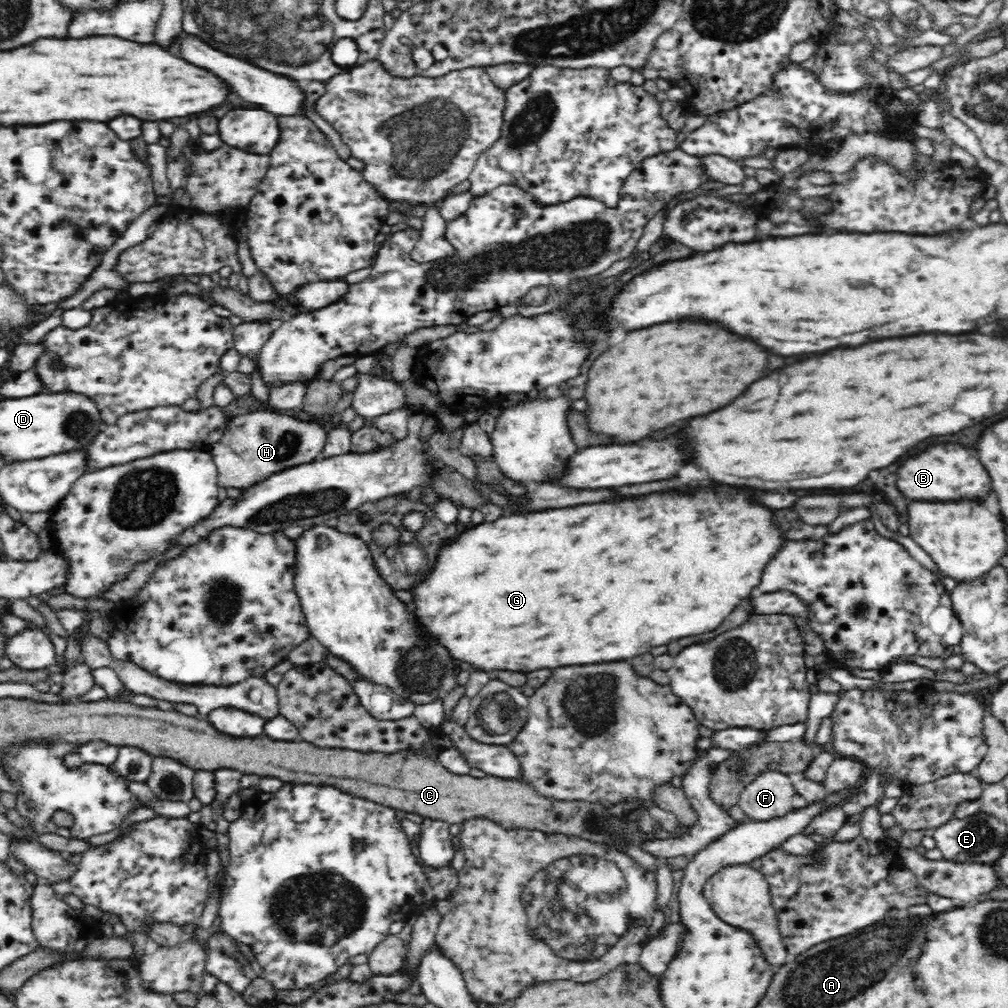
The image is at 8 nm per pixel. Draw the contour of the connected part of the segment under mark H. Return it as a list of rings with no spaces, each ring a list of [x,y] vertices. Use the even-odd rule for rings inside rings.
[[[259,410],[231,416],[221,439],[206,449],[217,466],[219,486],[244,491],[278,471],[316,460],[326,437],[327,432],[318,423],[301,421],[272,410]]]

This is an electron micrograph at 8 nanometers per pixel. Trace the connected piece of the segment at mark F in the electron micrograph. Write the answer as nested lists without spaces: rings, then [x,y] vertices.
[[[765,770],[741,790],[737,804],[749,816],[750,821],[770,821],[783,818],[794,810],[792,808],[792,797],[796,793],[790,775],[780,771]]]

